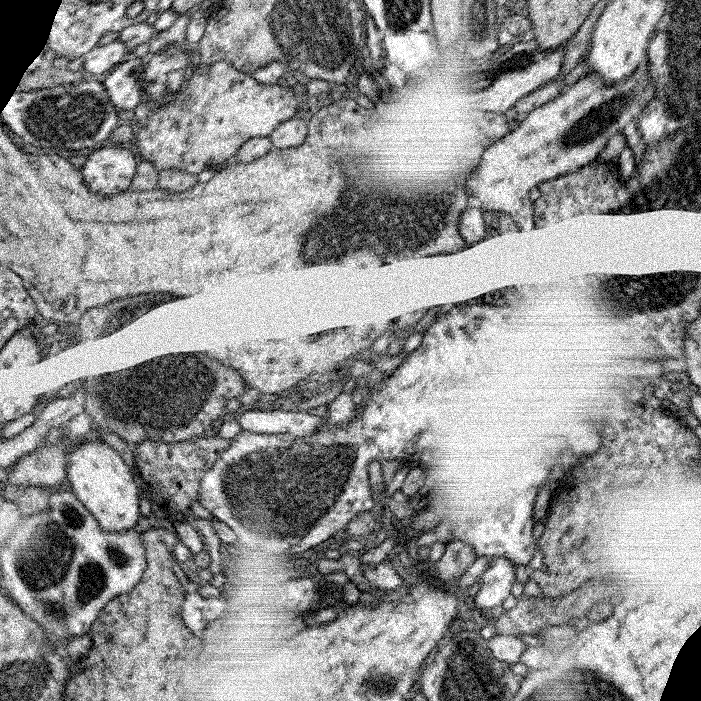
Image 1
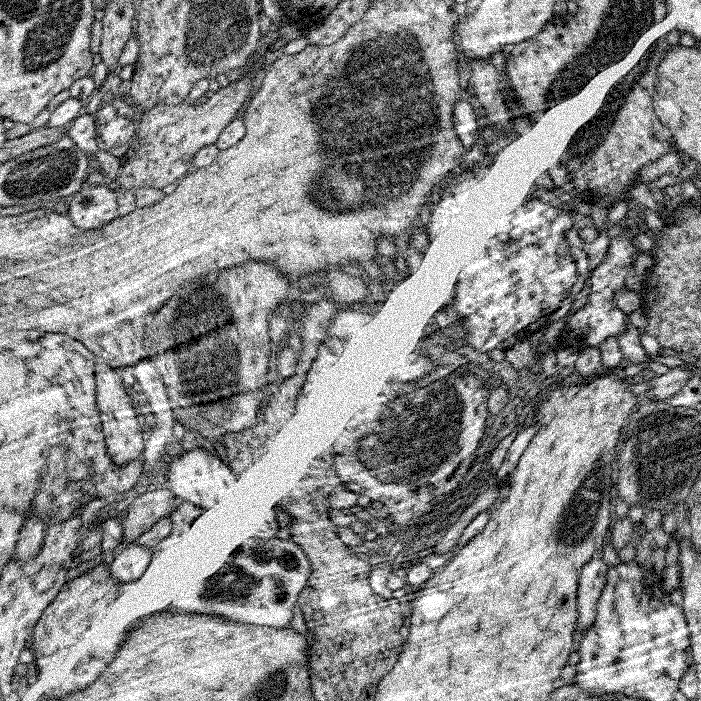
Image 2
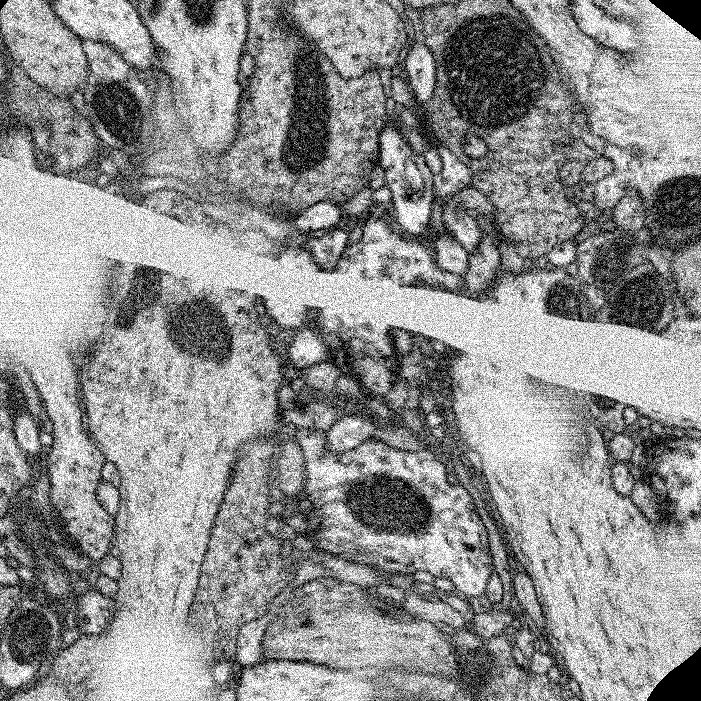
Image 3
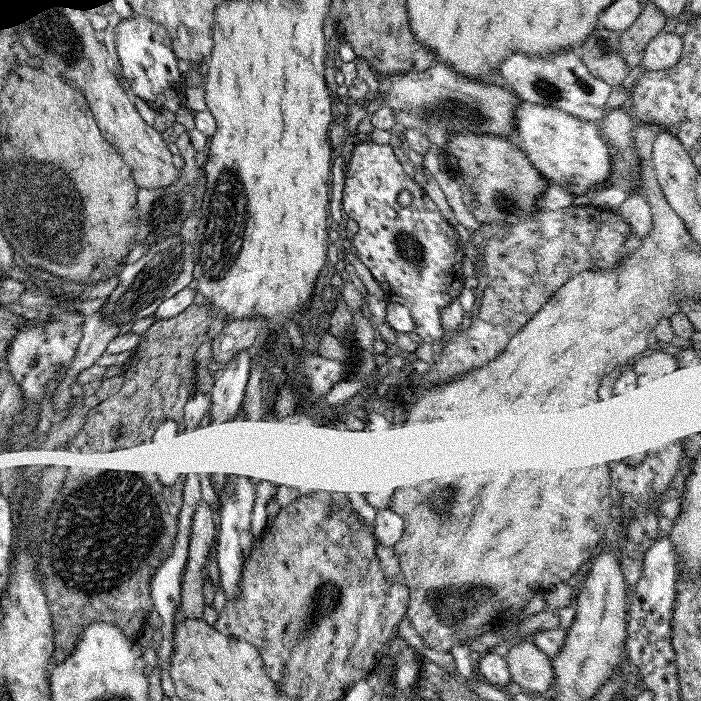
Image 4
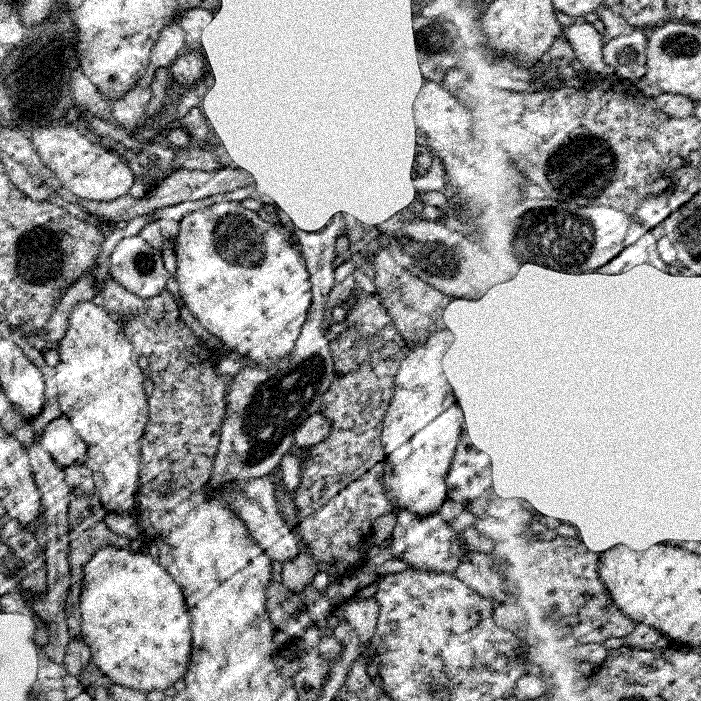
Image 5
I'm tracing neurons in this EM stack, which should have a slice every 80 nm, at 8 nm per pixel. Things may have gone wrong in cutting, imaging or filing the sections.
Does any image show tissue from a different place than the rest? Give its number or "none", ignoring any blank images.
5

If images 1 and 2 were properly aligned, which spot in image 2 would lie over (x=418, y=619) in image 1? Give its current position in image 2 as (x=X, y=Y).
(x=584, y=431)

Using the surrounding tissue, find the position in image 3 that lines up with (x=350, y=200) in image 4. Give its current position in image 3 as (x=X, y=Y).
(x=474, y=506)

